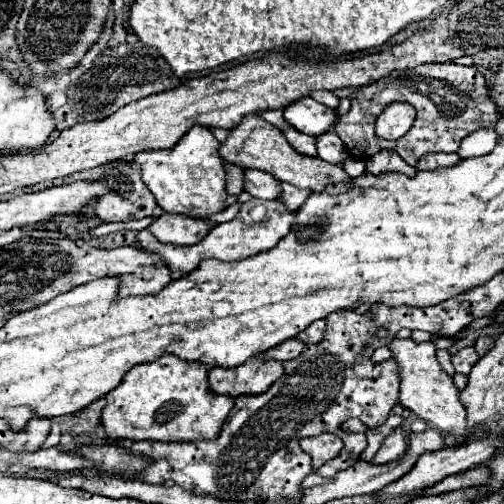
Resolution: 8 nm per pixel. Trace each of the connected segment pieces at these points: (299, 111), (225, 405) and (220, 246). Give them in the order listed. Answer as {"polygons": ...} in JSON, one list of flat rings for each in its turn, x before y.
{"polygons":[[[304,98,300,102,292,102,284,108,284,118,296,130,304,134,326,134,338,122,336,110,314,102,314,98]],[[164,354,154,362,128,370,122,382,106,394,102,424,108,438,162,442,210,440,220,434,232,406,234,398,210,390,202,362,186,362,174,354]],[[252,198,250,202,242,204,242,208,234,220,216,224,212,230,208,230,208,234,198,244,194,244,190,248,188,246,180,246,180,248,162,246,156,242,156,238,148,230,138,232,138,242,140,242,140,246,146,246,146,250,158,250,166,258,166,264,170,266,174,276,184,276,184,274,190,274,202,260,208,260,208,258,242,260,242,258,254,256,262,250,270,250,282,236,286,236,292,230,294,218,296,218,296,214,286,210,286,204,282,204,280,200]]]}

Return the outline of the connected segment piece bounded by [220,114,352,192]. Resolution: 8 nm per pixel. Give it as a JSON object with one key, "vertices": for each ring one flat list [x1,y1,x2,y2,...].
{"vertices":[[258,114,246,116,234,130,230,130,228,140,220,146,220,156,226,162,234,162,242,168,258,168,270,172,280,182,288,182,312,192,322,192,330,184,348,184,348,186,352,184,352,178,346,174,346,170,340,164,328,164,318,156,306,156,296,152,284,138,282,130,278,130]]}

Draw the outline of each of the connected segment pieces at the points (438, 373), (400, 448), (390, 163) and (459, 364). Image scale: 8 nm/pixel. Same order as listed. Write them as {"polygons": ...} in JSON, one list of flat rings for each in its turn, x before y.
{"polygons":[[[394,338,388,348,392,350,392,356,396,358,398,366,400,366,400,404,404,408,410,408,418,418,426,420,430,426,438,428,442,434,452,434,458,440,460,438,468,438,468,436,478,436,482,432,488,430,486,424,478,424,478,426,468,426,466,420,466,408,458,398,458,388,452,380,452,376,448,376,442,366,436,360,436,346,432,342,422,342,416,344,412,338,400,340]],[[396,428,396,430,392,430,392,432,384,438,378,454,374,456,374,464,386,464,386,462,390,462,390,460,400,458,404,452,406,452,404,430,402,430,402,428]],[[384,150,384,152,378,152,374,158,368,158,366,160,366,172,370,174,386,174,386,172,400,172,400,174,406,174,406,176,416,176,416,168,402,162,402,158,398,158,398,154,390,152,390,150]],[[462,348,460,352,456,352,456,354,452,356,452,364,454,364,456,372,460,372,460,374,464,374,464,376,470,374,472,366,476,364,476,360,478,360,478,354,476,354,474,348]]]}

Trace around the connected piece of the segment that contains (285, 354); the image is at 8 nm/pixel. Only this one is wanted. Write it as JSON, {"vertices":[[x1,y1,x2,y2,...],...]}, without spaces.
{"vertices":[[292,338,292,340,286,340,286,342,282,342,282,344,274,346,274,348,270,348,270,358,274,358,274,360,284,360,284,362,286,362,286,360,296,358,306,346,308,346,306,342,302,342,302,340,298,340,298,338]]}

